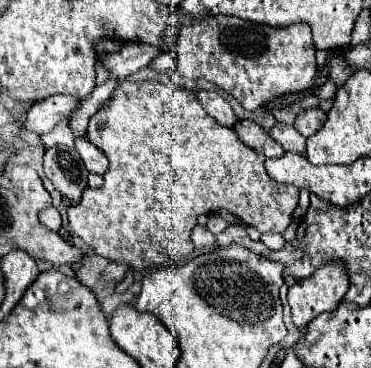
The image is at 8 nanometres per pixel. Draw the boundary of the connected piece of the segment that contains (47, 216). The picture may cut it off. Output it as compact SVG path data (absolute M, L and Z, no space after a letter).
M50 206L50 208L46 208L46 210L40 212L40 222L42 222L48 230L52 230L52 232L58 232L60 226L62 226L60 212L58 212L54 206Z

